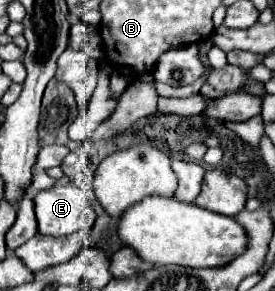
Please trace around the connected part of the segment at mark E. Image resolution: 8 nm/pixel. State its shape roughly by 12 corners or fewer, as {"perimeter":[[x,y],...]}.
{"perimeter":[[70,183],[34,195],[38,233],[92,231],[88,193]]}

